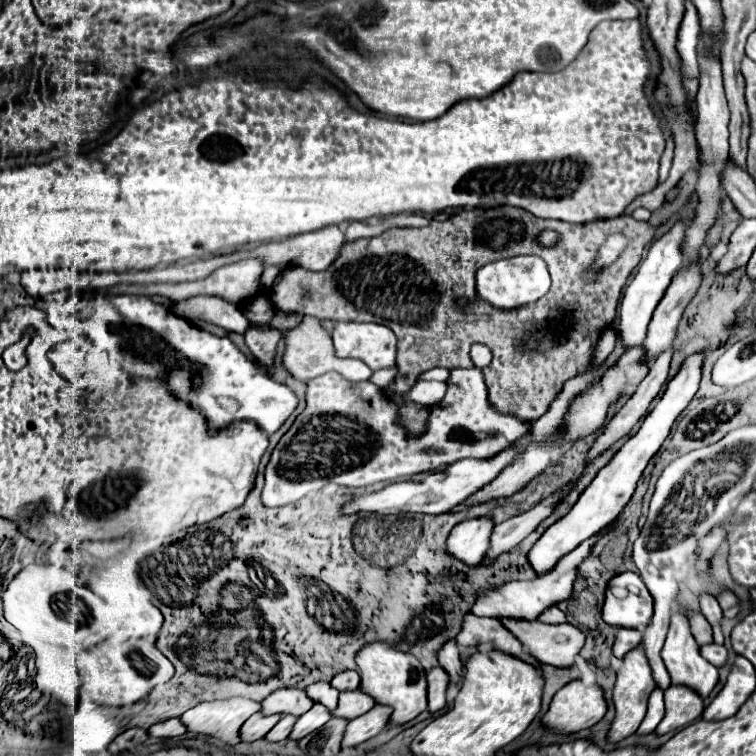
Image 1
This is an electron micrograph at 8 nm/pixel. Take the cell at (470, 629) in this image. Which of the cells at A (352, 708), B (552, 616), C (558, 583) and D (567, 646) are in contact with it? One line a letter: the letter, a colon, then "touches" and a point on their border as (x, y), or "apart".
A: apart
B: apart
C: touches (486, 617)
D: touches (521, 643)

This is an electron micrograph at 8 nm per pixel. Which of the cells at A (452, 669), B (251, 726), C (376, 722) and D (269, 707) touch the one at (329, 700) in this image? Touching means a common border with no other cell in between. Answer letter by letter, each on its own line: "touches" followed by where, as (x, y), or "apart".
A: apart
B: apart
C: apart
D: touches (308, 697)

